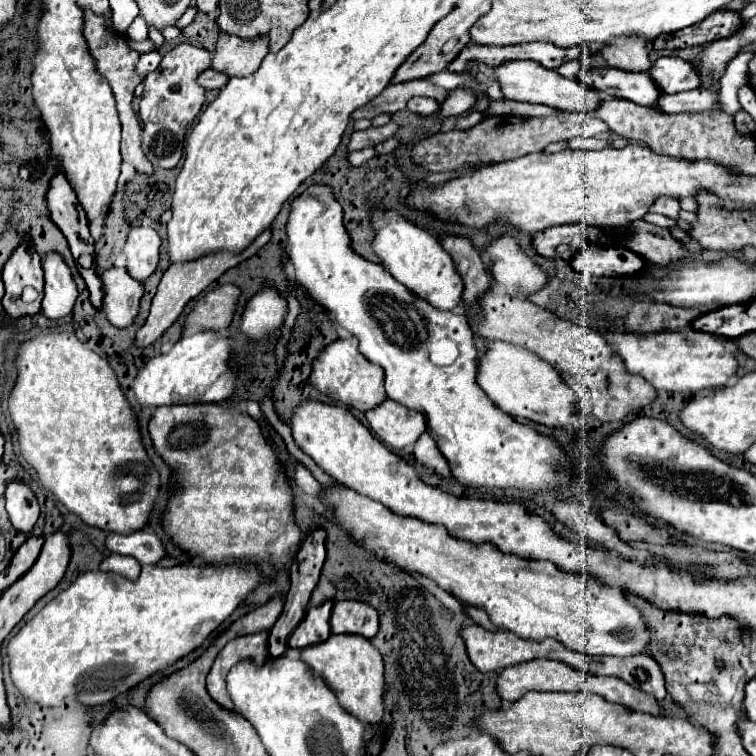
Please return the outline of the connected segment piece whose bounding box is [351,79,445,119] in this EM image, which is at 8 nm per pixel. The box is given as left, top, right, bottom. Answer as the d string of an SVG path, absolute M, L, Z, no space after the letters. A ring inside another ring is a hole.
M415 79L407 83L391 83L387 85L387 89L383 89L383 93L377 99L373 99L367 107L351 113L351 117L353 119L373 119L379 113L401 111L405 109L405 103L415 95L427 95L441 103L445 99L445 89L435 87L425 79Z

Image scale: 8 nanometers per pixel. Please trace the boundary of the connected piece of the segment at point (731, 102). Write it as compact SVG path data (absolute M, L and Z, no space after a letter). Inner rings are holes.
M745 51L741 55L737 55L731 65L727 65L723 77L721 77L721 97L719 103L727 113L735 113L741 109L739 101L737 101L737 91L747 85L747 61L751 57L751 51Z

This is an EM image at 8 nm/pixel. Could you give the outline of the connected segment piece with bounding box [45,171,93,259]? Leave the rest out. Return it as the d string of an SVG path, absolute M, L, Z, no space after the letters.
M57 171L51 177L51 185L49 185L45 201L49 207L51 219L67 237L73 257L79 259L85 253L93 255L93 237L87 227L85 211L79 205L75 191L71 189L69 181L65 179L61 171Z

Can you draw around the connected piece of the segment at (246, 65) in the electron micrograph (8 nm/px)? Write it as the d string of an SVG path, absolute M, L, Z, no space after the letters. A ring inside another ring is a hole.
M221 33L211 67L227 77L247 77L257 71L267 55L267 39L245 41L233 35Z

